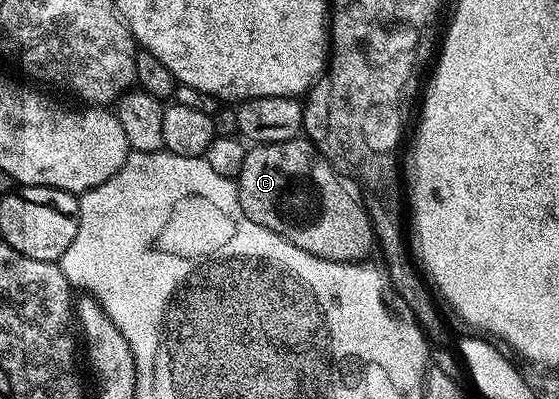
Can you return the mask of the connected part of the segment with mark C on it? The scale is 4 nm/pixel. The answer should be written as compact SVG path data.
M299 136L276 144L251 145L244 156L244 168L240 168L236 181L240 204L248 220L256 220L256 224L276 232L312 256L333 262L356 262L365 259L370 245L375 245L374 227L370 224L370 215L362 205L361 197L356 196L342 175L330 165L330 161L305 137Z

